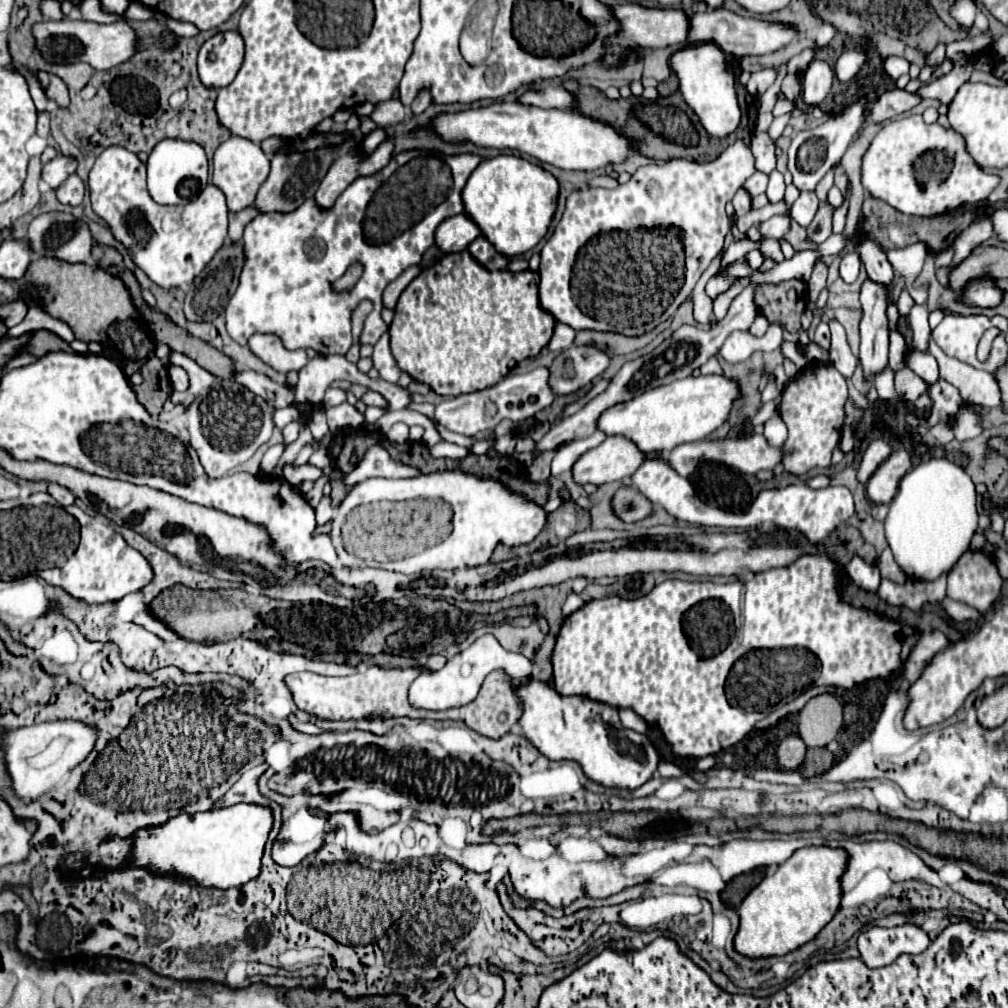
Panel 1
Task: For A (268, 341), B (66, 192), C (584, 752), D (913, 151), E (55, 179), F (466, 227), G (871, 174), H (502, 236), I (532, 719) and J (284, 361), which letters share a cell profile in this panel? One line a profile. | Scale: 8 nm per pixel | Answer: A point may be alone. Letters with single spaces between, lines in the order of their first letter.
A J
B
C I
D G
E
F
H

